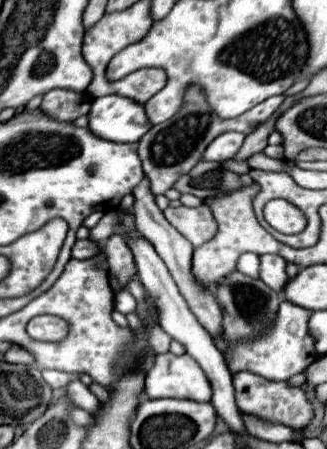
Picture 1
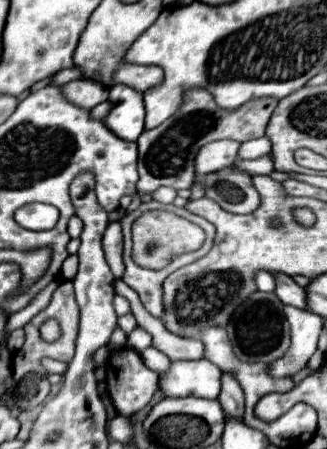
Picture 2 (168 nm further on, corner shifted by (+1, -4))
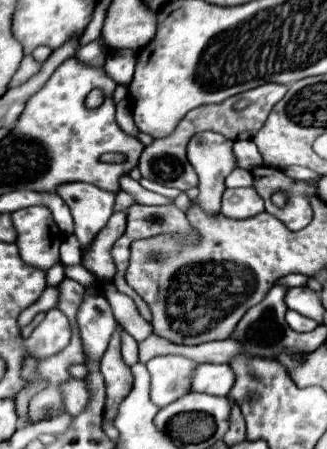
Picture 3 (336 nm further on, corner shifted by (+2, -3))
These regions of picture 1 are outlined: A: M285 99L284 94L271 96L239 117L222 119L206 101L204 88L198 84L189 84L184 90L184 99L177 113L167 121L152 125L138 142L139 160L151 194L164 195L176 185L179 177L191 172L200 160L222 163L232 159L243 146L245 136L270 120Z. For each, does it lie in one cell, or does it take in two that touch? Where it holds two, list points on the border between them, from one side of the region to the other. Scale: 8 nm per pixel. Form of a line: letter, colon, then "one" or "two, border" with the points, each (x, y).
A: two, border (245, 135), (237, 131), (227, 131), (219, 134), (204, 149), (202, 159)

